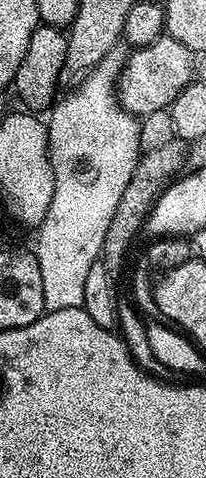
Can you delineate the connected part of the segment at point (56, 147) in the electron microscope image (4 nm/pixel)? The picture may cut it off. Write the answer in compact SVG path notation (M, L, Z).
M123 47L109 51L109 55L105 55L105 59L97 63L97 67L93 67L88 77L68 92L71 93L68 97L60 96L54 102L49 113L51 121L49 117L46 122L55 186L53 203L49 203L45 219L37 226L39 234L35 237L33 252L41 267L41 288L45 290L47 311L78 309L82 306L89 267L100 260L109 223L113 223L113 211L117 211L117 203L121 203L121 195L125 195L125 187L129 187L129 179L133 179L133 171L141 156L140 118L123 109L117 92L117 82L128 56L128 50Z

